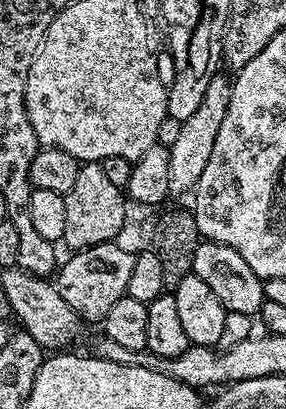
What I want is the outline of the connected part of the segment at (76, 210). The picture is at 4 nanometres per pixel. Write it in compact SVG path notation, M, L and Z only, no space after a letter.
M80 164L77 171L77 180L73 183L73 188L68 193L63 194L63 198L65 199L65 235L62 244L64 246L68 245L68 250L88 249L106 241L115 241L118 238L118 233L122 231L123 224L127 221L128 202L125 200L124 190L113 187L113 182L105 176L102 164Z

